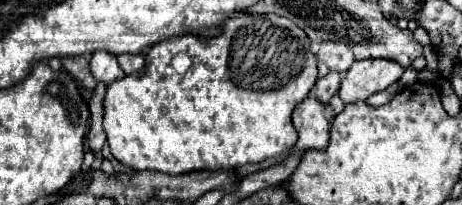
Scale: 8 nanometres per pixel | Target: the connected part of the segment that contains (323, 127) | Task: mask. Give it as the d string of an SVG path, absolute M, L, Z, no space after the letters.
M309 95L295 107L293 125L299 133L299 141L293 147L295 151L325 149L329 141L331 123L325 117L325 105L317 97Z

